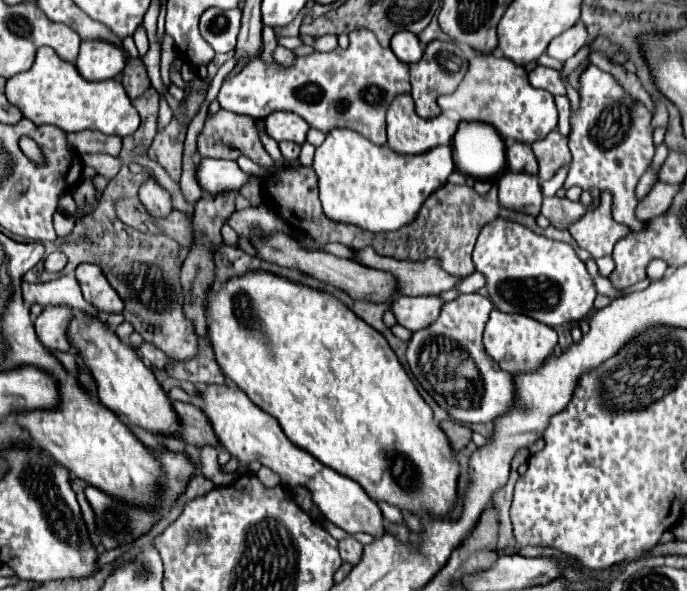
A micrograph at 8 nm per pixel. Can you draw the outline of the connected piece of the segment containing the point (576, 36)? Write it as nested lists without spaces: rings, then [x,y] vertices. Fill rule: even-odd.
[[[578,21],[576,25],[572,25],[568,31],[564,31],[562,35],[554,37],[548,45],[548,55],[558,59],[558,61],[566,61],[570,57],[576,55],[576,51],[580,47],[584,47],[588,43],[588,33],[586,33],[586,27],[582,21]]]

